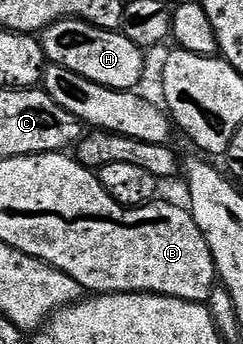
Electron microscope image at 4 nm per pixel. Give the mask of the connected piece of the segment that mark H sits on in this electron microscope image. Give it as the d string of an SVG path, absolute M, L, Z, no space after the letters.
M70 18L67 21L57 21L42 31L39 41L46 59L52 65L79 72L79 76L87 76L87 80L95 80L95 84L130 92L136 91L140 84L145 55L142 47L135 45L124 32L95 28L78 18Z

